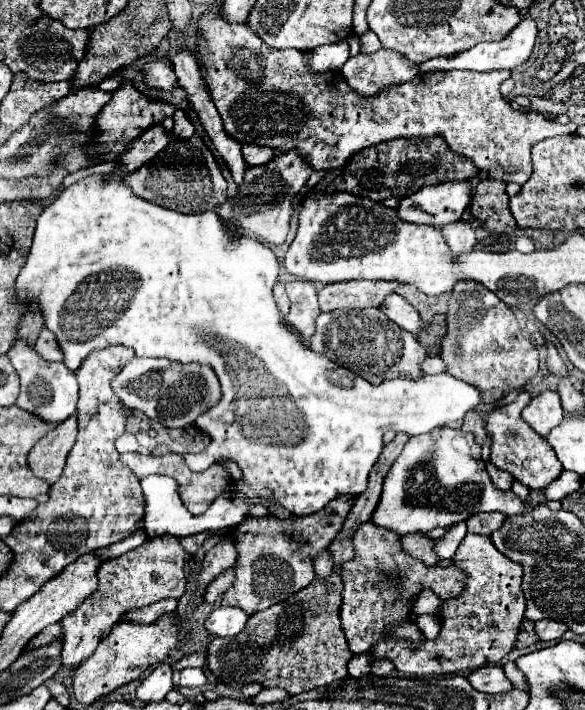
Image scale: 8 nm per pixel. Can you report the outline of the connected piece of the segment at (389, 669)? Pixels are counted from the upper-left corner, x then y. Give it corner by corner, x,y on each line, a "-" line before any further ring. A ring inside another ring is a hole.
372,656
372,660
374,660
374,664
372,664
372,674
390,676
394,671
394,665
390,660
378,660
378,658
374,658
374,656

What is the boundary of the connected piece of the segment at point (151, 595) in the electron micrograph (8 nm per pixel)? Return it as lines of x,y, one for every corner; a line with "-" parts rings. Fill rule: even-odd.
174,536
148,538
142,546
106,560
98,568
98,590
82,602
76,612
62,618
64,644
62,644
62,666
78,668
82,660
90,658
98,646
98,638
106,628
112,628
128,608
142,608
164,598
180,598
186,588
184,562
188,554

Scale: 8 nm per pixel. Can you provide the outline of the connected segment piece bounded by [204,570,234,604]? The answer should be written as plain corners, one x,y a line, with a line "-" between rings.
230,570
230,572
224,572
222,576
218,576
218,580
214,580
214,584
210,584
210,588
206,590
204,600
206,600
208,604
214,604
214,602
218,600
218,596
220,596
220,594
224,594
224,592
230,588
232,580
234,580
232,570

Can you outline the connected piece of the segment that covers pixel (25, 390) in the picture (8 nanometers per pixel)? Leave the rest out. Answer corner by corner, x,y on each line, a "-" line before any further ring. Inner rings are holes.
18,340
10,348
8,358
20,376
20,396
16,400
20,408
26,408
36,416
42,416
42,420
46,422
62,422
76,412
78,382
76,382
76,374
64,362
48,362
40,358
34,346
26,344
26,340

